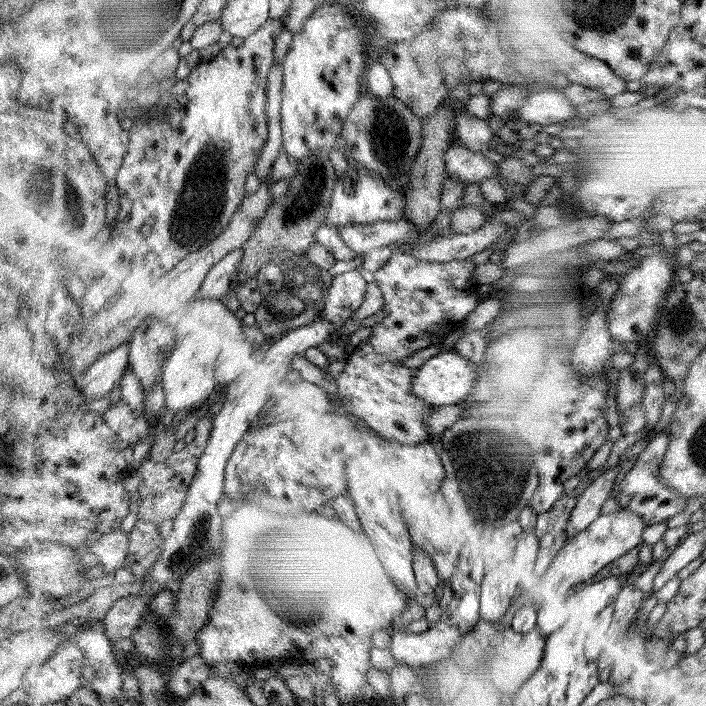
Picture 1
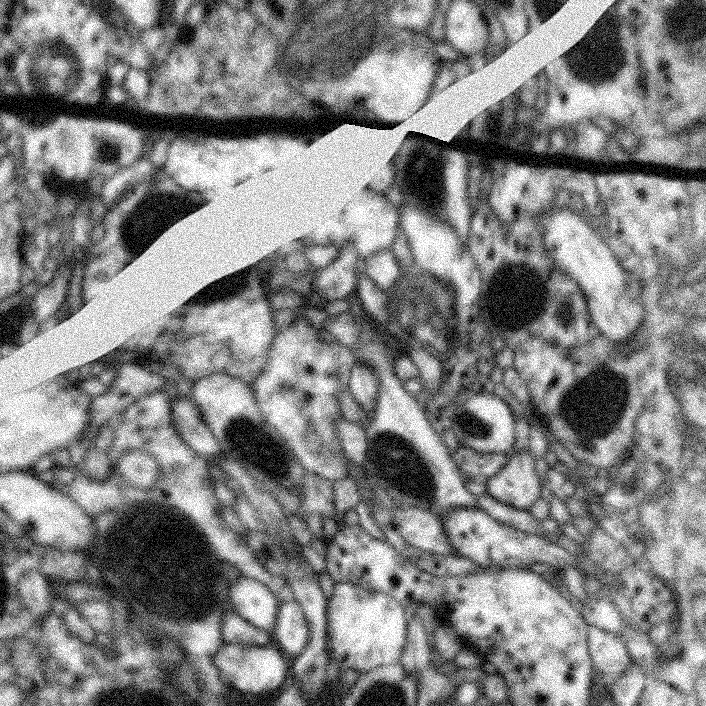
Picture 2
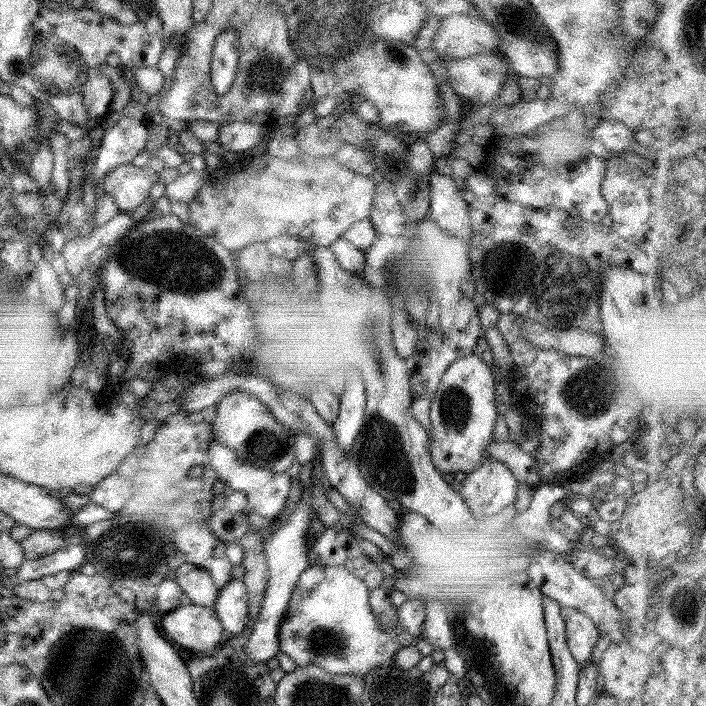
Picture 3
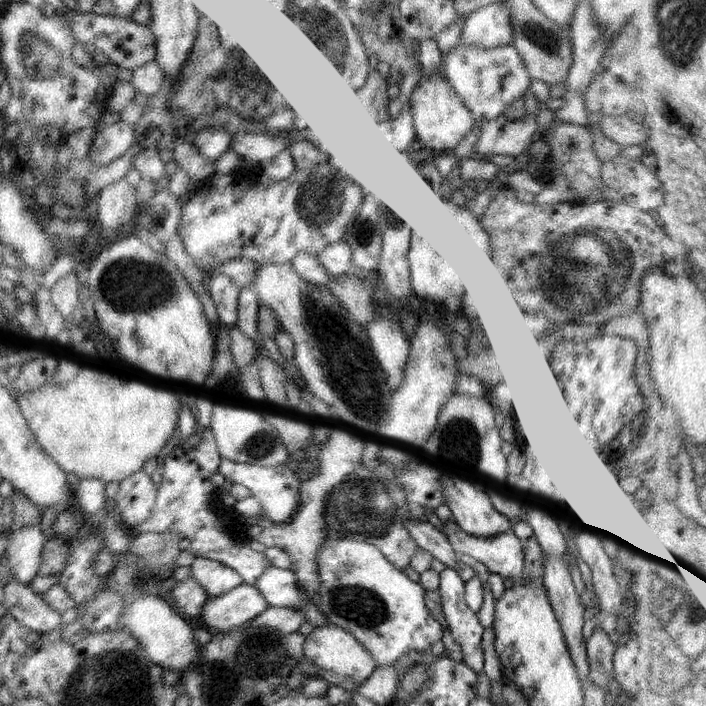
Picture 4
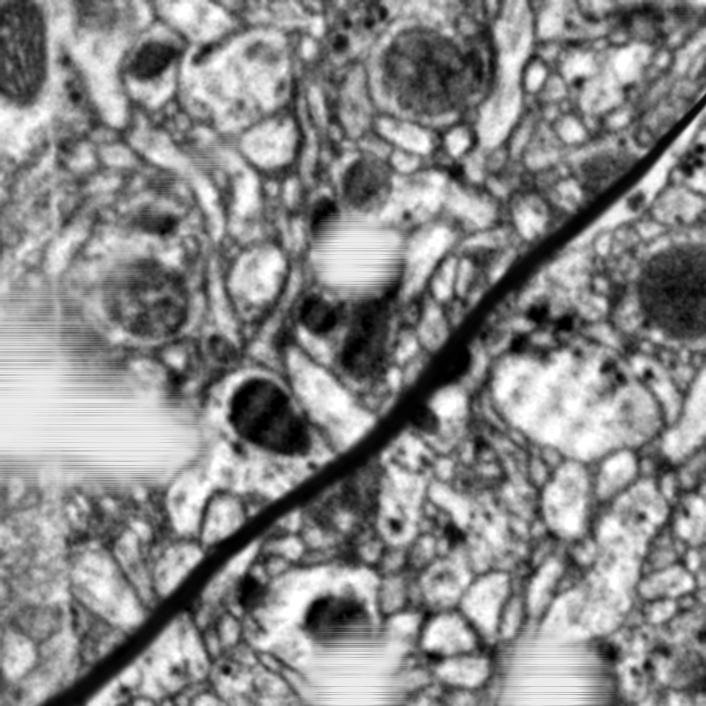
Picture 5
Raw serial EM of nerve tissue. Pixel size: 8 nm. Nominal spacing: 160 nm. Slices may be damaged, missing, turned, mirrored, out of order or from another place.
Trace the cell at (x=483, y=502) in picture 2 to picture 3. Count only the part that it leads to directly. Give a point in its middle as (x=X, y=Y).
(x=534, y=525)

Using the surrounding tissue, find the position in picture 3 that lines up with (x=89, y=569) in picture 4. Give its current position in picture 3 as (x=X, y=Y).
(x=73, y=557)

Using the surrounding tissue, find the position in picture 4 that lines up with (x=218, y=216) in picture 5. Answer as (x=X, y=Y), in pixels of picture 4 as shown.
(x=501, y=198)

